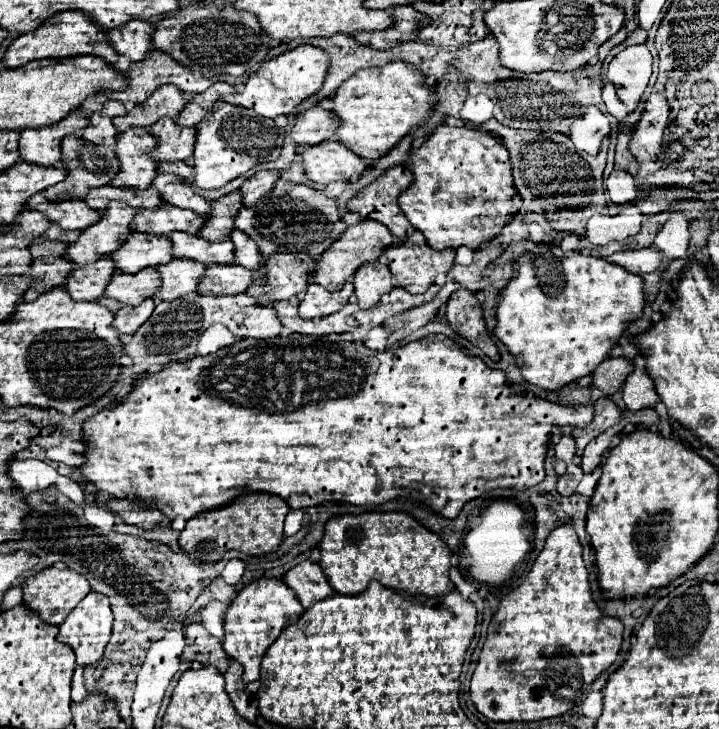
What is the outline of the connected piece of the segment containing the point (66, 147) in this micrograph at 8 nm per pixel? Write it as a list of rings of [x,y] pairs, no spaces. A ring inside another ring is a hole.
[[[73,134],[73,136],[67,136],[61,144],[61,152],[63,152],[63,164],[67,168],[67,178],[61,182],[61,184],[55,184],[51,188],[47,188],[43,194],[45,198],[49,200],[69,200],[69,198],[85,198],[87,192],[91,188],[97,188],[97,186],[107,186],[109,180],[117,174],[117,156],[115,156],[115,148],[109,148],[109,146],[95,146],[95,144],[89,144],[85,142],[81,136]]]

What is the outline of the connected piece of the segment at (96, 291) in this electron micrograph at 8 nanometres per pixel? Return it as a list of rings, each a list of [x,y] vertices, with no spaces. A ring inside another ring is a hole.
[[[101,256],[97,262],[91,264],[91,268],[75,270],[67,278],[65,290],[71,294],[73,300],[93,300],[95,302],[103,296],[115,272],[117,272],[117,266],[113,264],[113,260],[109,260],[107,256]]]

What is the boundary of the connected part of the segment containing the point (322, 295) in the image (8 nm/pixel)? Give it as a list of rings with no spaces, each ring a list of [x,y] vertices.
[[[349,282],[337,292],[329,292],[319,284],[309,284],[305,298],[299,304],[299,316],[305,320],[313,320],[313,318],[335,314],[349,302],[349,296],[353,294],[353,290],[355,288]]]

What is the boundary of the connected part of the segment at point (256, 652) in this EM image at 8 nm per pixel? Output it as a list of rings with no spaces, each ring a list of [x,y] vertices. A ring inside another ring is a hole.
[[[261,578],[239,590],[237,598],[229,604],[225,612],[223,648],[229,658],[237,660],[243,666],[245,682],[259,680],[263,654],[289,624],[299,620],[301,612],[305,612],[305,608],[293,596],[293,590],[277,578]]]

